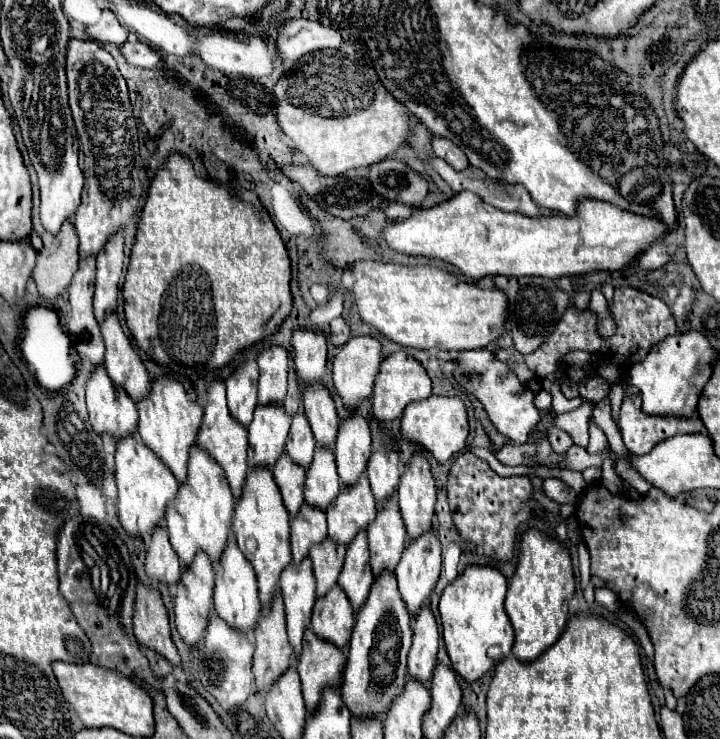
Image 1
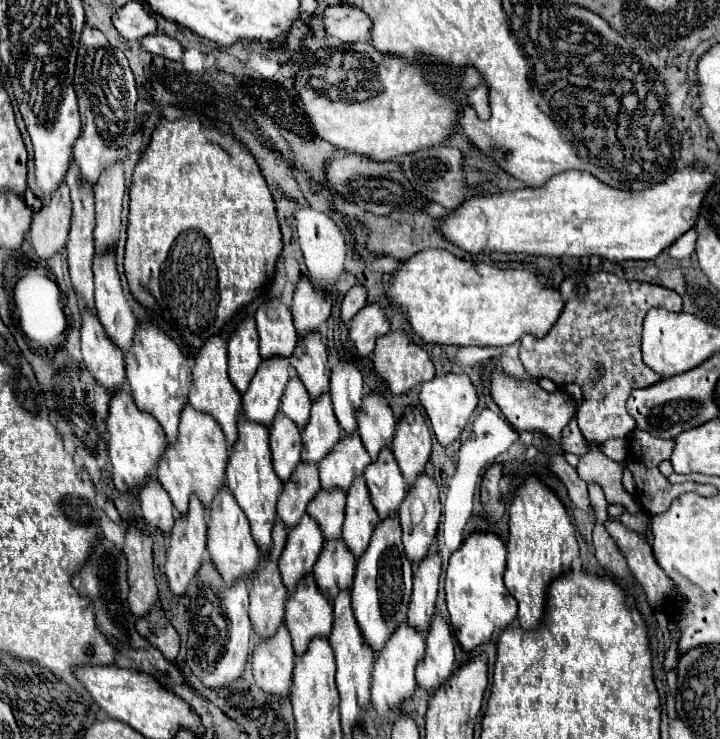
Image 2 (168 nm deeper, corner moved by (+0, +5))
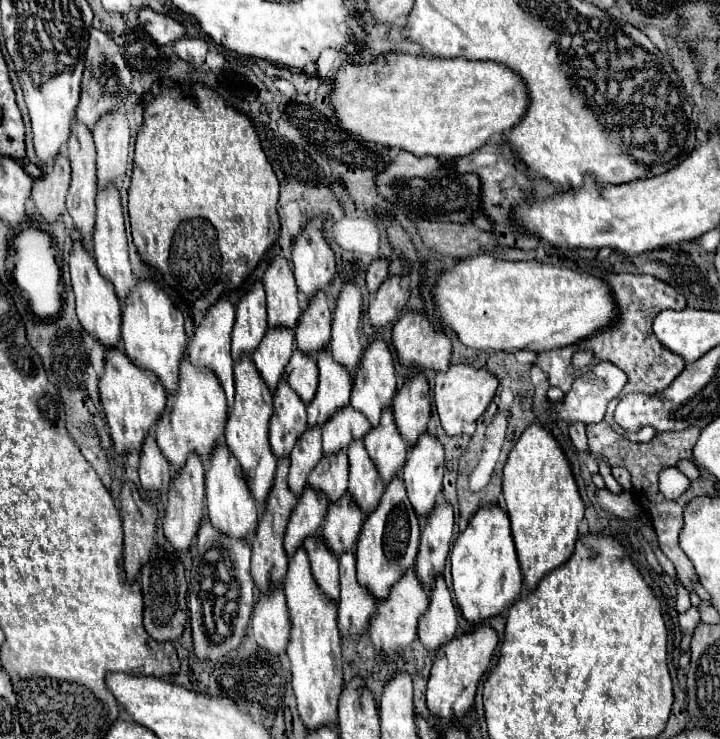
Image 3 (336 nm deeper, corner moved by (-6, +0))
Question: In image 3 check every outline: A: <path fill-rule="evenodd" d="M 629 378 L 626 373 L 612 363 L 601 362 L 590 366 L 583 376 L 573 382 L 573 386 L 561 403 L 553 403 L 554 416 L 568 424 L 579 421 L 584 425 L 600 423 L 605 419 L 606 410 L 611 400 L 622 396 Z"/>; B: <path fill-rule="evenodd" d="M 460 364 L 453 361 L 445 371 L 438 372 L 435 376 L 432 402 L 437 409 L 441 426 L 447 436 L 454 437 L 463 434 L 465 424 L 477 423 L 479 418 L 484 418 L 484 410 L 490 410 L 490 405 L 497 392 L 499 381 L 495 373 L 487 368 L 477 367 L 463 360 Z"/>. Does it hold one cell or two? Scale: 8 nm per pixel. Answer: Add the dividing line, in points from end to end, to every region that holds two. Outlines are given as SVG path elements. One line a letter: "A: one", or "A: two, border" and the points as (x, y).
A: one
B: one

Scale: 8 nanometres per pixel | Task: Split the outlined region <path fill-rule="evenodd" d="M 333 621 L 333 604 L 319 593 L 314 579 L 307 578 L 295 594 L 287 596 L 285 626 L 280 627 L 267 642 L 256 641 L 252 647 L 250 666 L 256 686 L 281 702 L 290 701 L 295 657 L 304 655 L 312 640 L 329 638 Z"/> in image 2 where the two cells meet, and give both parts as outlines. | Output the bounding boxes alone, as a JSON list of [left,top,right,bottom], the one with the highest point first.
[[285,577,333,656],[250,626,295,702]]

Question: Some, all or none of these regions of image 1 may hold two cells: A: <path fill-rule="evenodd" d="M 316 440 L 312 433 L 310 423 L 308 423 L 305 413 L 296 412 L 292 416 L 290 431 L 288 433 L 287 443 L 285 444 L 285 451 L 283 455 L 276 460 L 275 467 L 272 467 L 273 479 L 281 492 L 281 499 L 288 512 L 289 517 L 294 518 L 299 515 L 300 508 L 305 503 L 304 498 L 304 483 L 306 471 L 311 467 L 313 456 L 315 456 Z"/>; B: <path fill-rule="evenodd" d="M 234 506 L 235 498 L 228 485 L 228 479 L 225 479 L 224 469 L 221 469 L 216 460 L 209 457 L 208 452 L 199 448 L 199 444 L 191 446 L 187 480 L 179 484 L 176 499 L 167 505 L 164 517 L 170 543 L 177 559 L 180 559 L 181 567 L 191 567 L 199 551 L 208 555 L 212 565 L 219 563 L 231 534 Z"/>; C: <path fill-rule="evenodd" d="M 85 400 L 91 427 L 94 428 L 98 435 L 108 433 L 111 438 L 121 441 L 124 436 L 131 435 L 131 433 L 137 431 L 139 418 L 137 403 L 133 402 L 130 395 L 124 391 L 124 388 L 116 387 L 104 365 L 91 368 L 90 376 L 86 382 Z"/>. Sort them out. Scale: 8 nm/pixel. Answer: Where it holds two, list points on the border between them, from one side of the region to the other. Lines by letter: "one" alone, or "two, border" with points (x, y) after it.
A: two, border (286, 450), (288, 456), (305, 471)
B: one
C: one

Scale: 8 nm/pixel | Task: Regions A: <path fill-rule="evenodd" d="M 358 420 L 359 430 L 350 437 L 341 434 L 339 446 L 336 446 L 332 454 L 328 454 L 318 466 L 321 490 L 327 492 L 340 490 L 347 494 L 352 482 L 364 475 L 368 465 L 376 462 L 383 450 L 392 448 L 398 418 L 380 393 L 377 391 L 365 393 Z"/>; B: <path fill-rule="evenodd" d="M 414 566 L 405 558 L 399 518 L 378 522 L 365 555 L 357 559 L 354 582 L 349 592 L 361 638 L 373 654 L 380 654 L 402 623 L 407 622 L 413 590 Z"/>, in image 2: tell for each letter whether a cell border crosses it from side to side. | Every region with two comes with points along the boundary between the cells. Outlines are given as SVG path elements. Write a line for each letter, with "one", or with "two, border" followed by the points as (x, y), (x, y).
A: two, border (357, 431), (360, 442), (367, 455), (373, 461)
B: one

